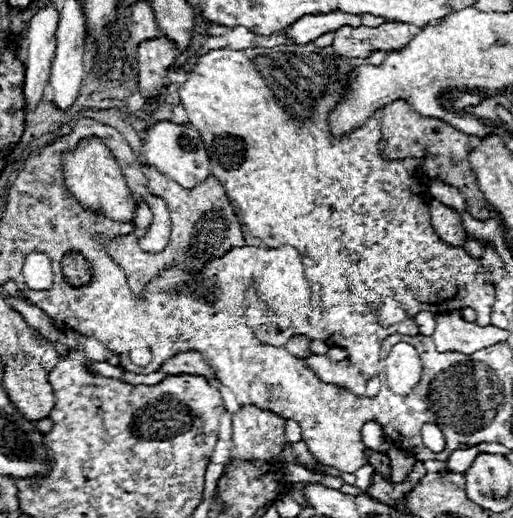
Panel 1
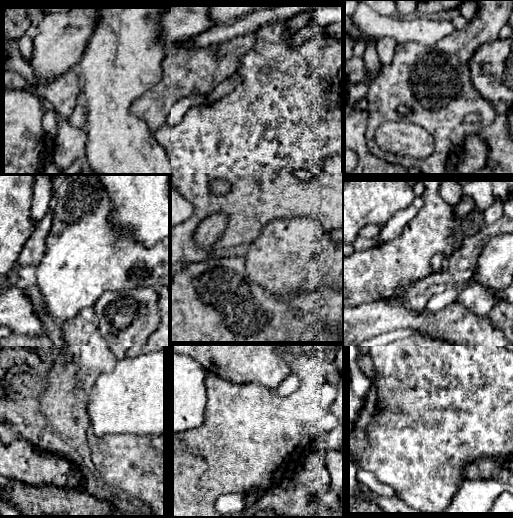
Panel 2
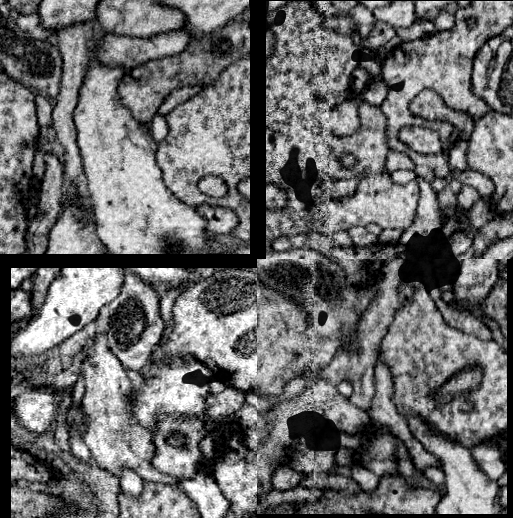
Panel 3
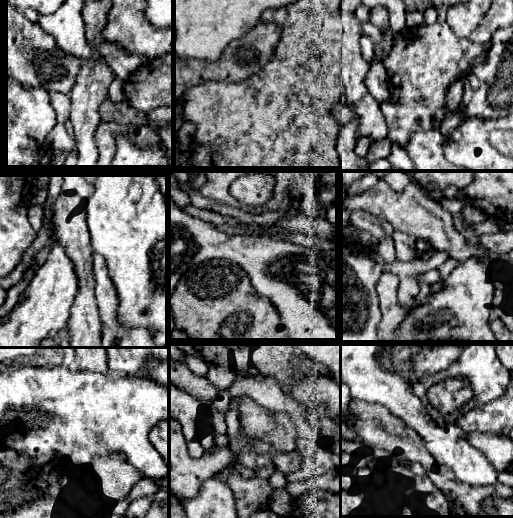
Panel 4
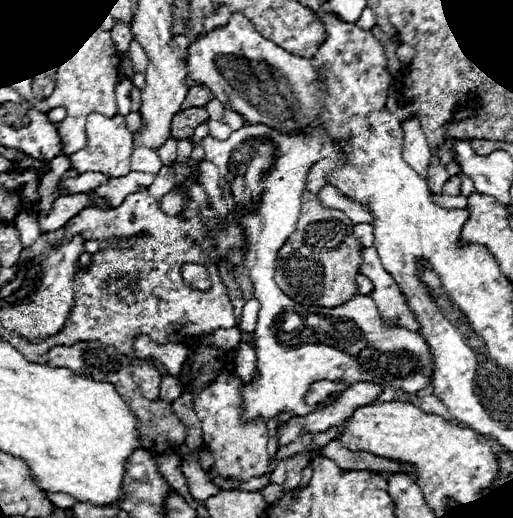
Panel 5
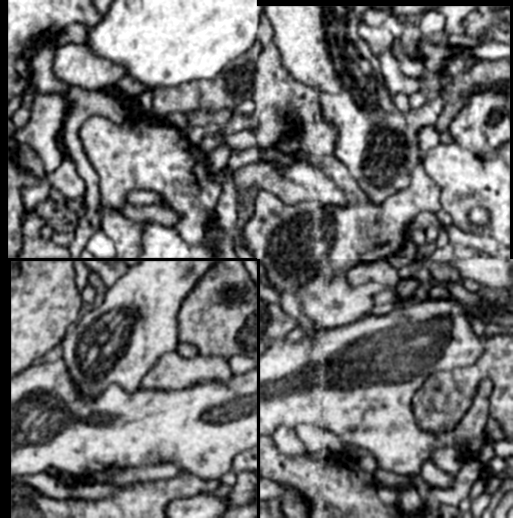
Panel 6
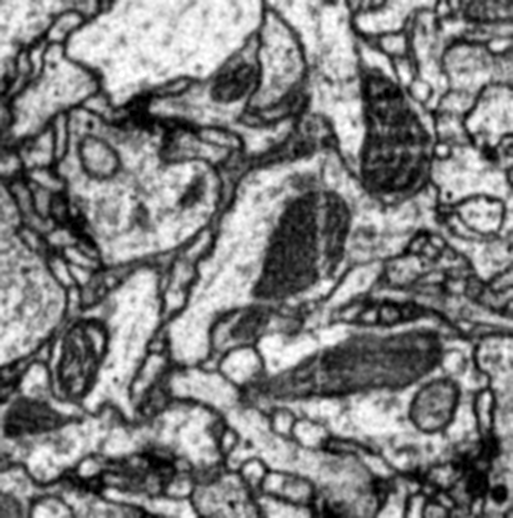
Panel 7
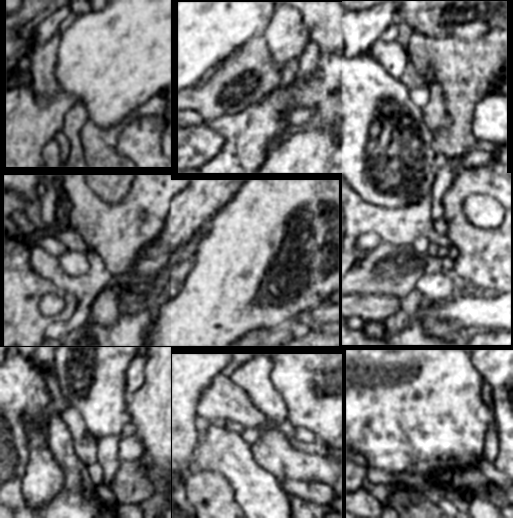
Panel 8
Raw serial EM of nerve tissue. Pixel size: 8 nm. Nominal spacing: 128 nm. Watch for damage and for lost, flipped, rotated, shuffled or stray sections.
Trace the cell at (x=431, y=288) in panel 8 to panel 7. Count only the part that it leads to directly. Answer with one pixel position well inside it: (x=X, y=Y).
(x=456, y=287)

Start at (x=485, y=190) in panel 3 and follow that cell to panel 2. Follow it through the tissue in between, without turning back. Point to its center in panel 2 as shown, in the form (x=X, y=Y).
(x=480, y=189)

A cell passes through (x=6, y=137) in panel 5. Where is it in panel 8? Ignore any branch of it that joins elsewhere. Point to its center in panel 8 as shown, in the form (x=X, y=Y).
(x=498, y=117)

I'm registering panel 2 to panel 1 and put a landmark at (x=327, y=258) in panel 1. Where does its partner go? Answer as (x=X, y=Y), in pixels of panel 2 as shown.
(x=269, y=185)

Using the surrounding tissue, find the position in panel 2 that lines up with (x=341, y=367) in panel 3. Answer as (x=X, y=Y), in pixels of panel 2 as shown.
(x=355, y=365)

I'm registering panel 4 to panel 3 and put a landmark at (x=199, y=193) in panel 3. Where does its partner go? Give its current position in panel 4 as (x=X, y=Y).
(x=199, y=191)

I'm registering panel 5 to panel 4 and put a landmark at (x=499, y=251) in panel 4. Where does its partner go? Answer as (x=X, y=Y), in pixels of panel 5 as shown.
(x=144, y=44)

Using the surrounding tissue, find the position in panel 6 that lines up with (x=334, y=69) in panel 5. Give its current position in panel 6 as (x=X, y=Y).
(x=393, y=414)

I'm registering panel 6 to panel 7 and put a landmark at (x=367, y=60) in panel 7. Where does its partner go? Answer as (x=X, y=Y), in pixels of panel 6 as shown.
(x=364, y=66)

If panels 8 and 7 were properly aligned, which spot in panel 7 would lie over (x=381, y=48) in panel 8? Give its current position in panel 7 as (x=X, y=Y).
(x=388, y=48)

